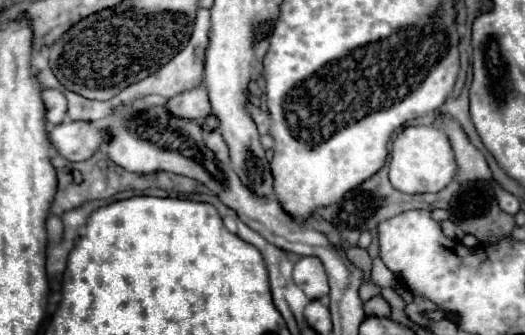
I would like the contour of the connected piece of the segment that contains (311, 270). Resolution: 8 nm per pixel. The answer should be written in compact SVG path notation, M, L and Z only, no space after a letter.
M303 256L293 268L293 282L309 296L309 300L321 300L329 294L327 274L319 258Z

